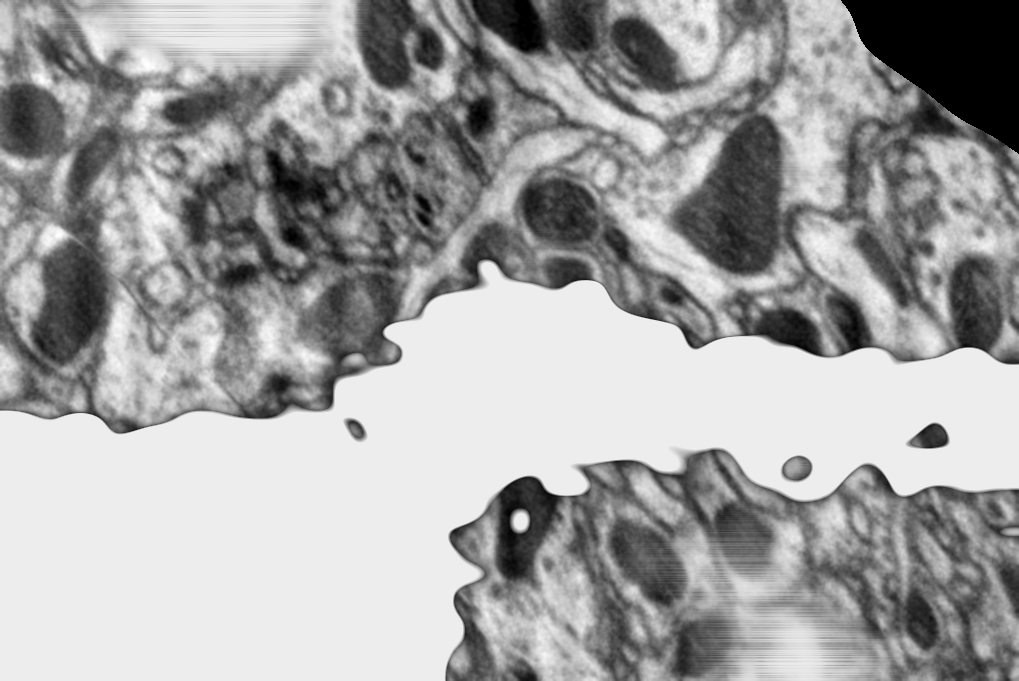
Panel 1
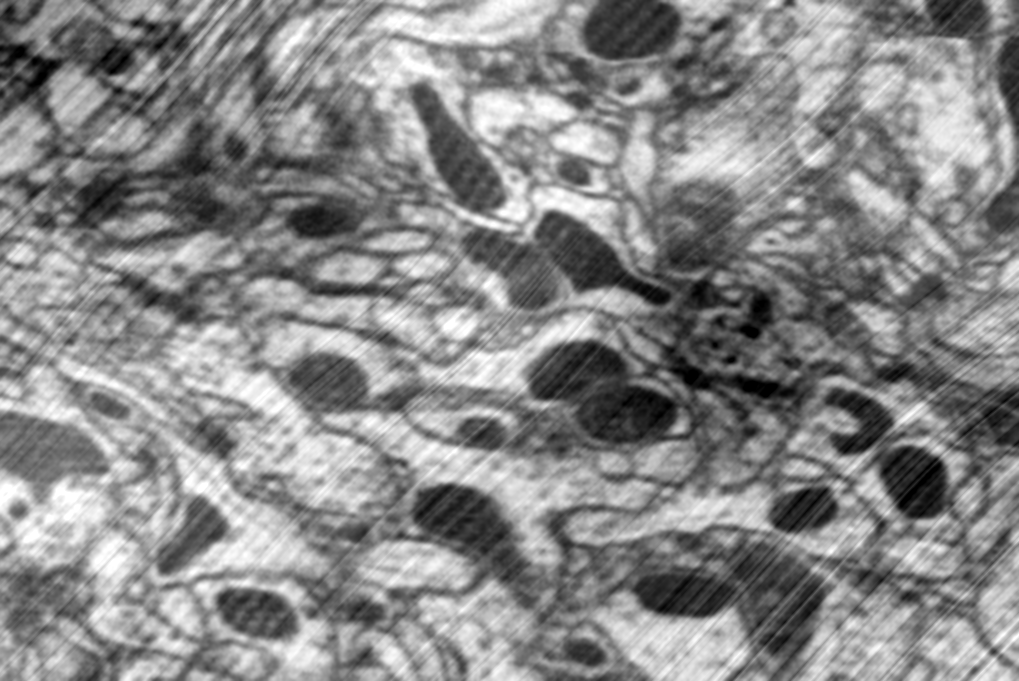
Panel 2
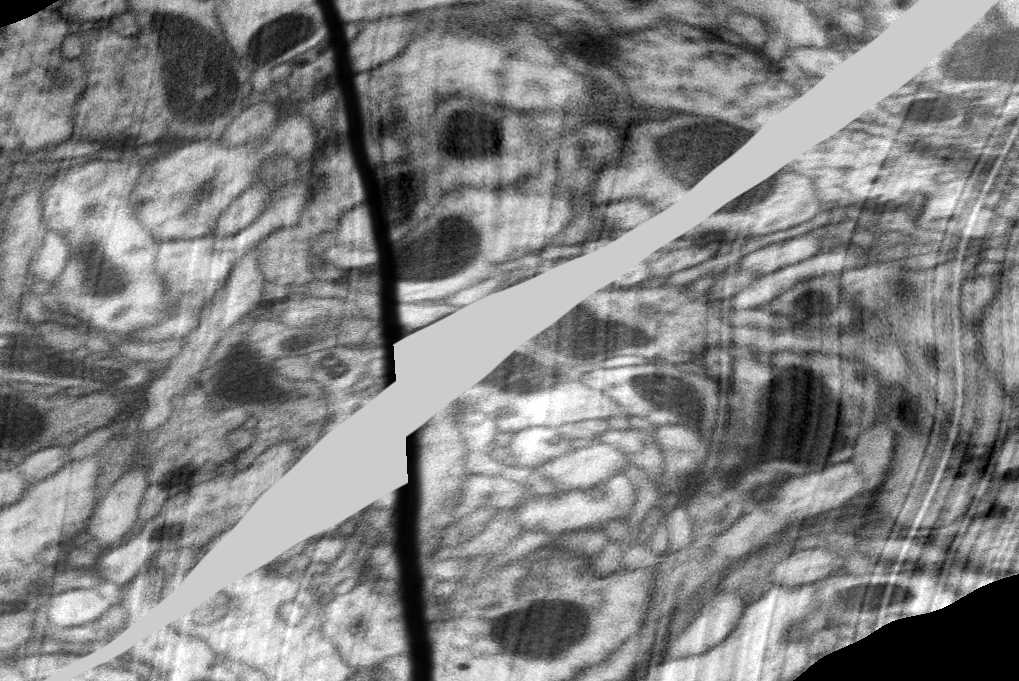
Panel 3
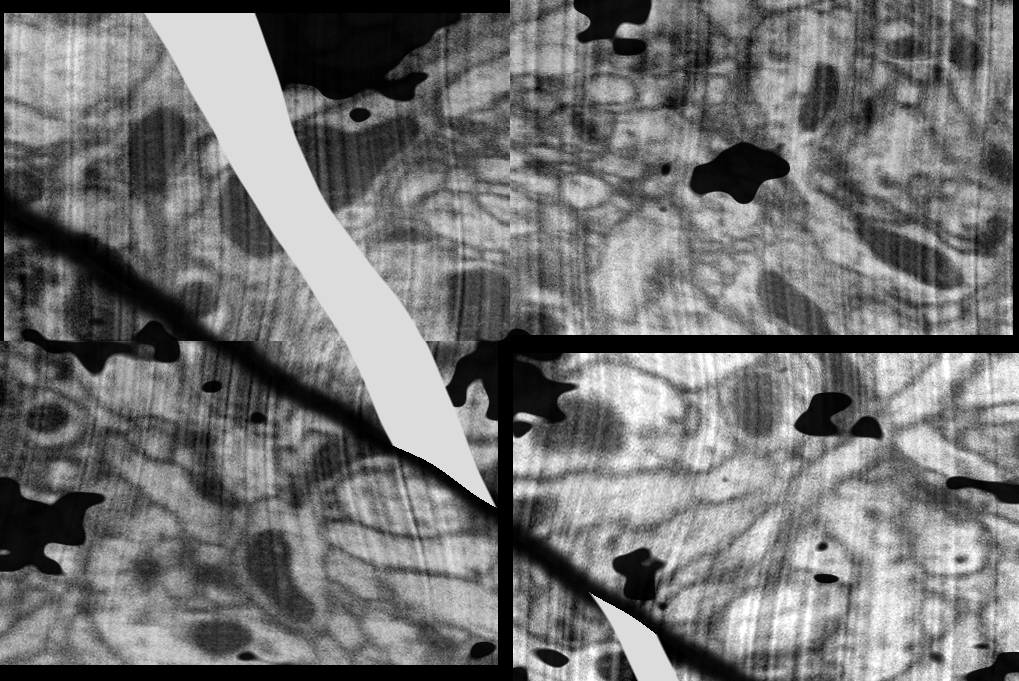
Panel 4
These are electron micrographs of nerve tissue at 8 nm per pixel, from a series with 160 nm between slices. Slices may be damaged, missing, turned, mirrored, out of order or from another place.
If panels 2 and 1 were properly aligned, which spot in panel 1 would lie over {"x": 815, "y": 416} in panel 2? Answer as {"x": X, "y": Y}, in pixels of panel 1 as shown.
{"x": 428, "y": 67}

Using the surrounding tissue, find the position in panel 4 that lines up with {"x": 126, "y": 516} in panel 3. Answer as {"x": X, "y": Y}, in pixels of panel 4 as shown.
{"x": 970, "y": 306}

